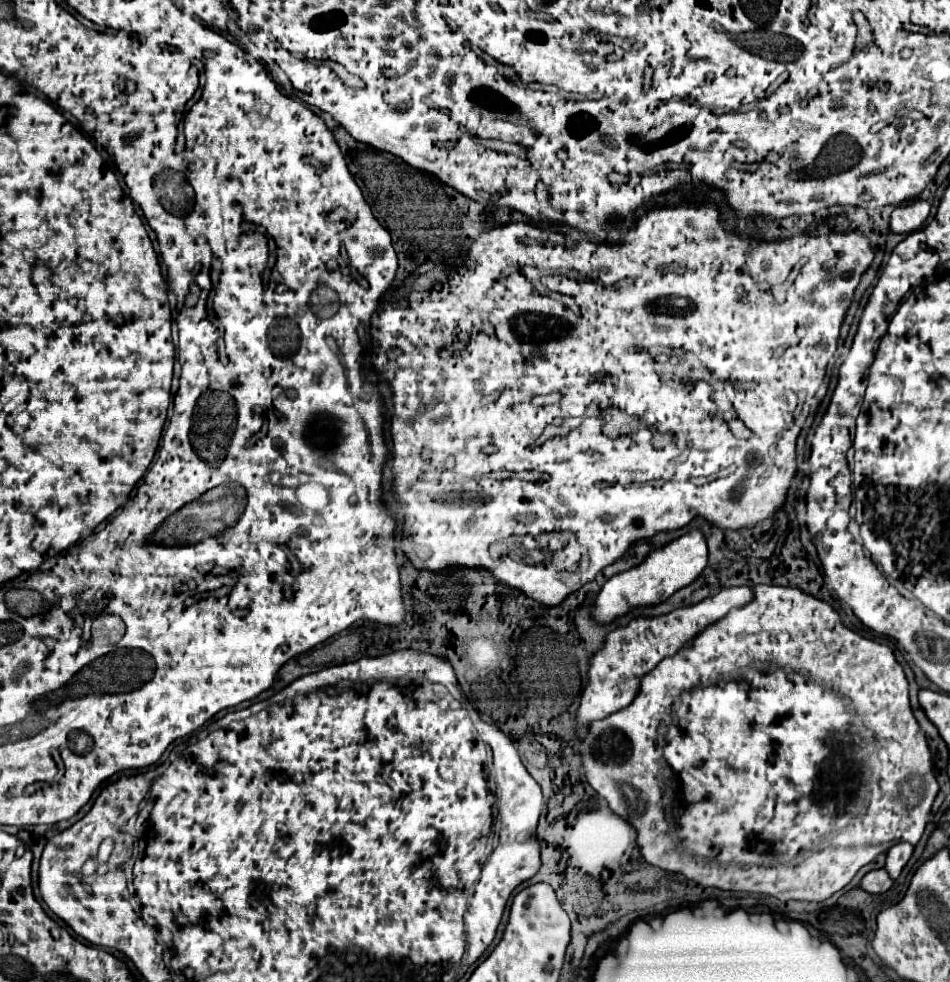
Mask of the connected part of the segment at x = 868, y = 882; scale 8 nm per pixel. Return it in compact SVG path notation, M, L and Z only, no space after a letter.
M884 869L870 871L862 879L862 889L868 893L886 893L890 887L892 887L892 879Z

